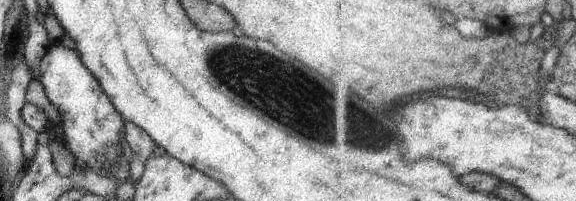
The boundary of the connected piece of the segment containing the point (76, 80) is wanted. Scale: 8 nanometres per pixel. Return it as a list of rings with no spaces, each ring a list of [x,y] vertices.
[[[57,41],[51,43],[38,65],[40,83],[47,99],[59,112],[64,147],[74,157],[75,169],[91,170],[96,174],[111,174],[111,165],[118,165],[121,137],[124,137],[124,119],[113,107],[101,89],[96,77],[81,63],[79,54]]]

